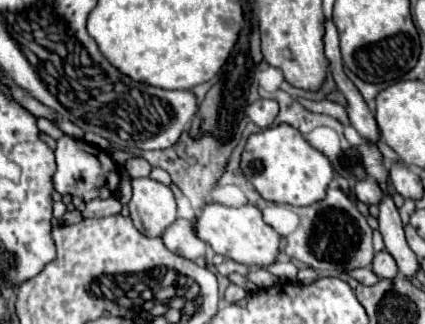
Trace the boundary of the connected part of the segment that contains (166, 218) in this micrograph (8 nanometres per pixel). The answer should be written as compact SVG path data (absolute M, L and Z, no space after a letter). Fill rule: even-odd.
M149 177L133 179L133 197L129 211L133 225L145 237L161 237L163 231L175 221L177 205L171 189Z

